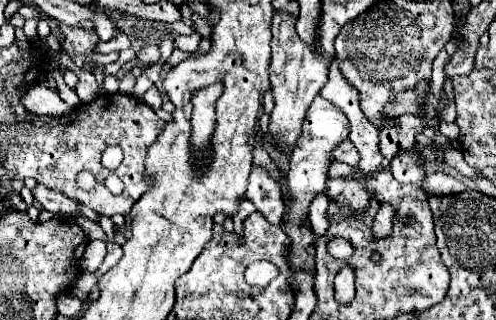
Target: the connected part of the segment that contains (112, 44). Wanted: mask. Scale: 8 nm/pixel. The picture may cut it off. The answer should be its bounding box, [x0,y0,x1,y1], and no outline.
[98,29,130,53]

